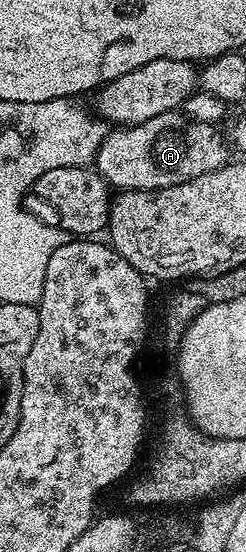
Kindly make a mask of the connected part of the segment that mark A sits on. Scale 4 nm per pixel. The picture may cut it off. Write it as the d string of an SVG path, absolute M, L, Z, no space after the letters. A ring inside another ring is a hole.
M182 110L161 113L161 117L149 117L149 121L141 121L141 125L132 127L116 126L108 130L103 143L95 155L94 170L99 172L105 182L112 188L124 191L156 191L169 185L181 185L185 181L193 181L205 173L213 173L218 167L226 167L228 144L215 135L216 128L209 123L198 123L188 119Z

